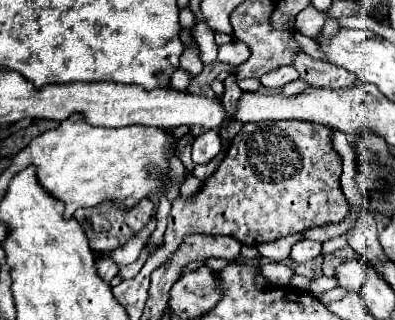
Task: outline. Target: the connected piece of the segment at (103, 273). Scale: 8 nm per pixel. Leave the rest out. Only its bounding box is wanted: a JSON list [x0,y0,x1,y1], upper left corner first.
[97,257,117,283]

